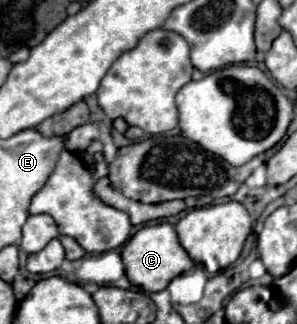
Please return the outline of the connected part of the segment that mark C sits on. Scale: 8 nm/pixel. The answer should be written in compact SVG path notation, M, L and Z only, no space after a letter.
M160 223L152 227L142 227L136 235L132 235L122 247L122 261L126 267L126 277L132 285L140 287L146 293L162 291L168 287L170 279L190 271L194 267L192 259L186 255L184 247L178 243L176 231L170 223Z

